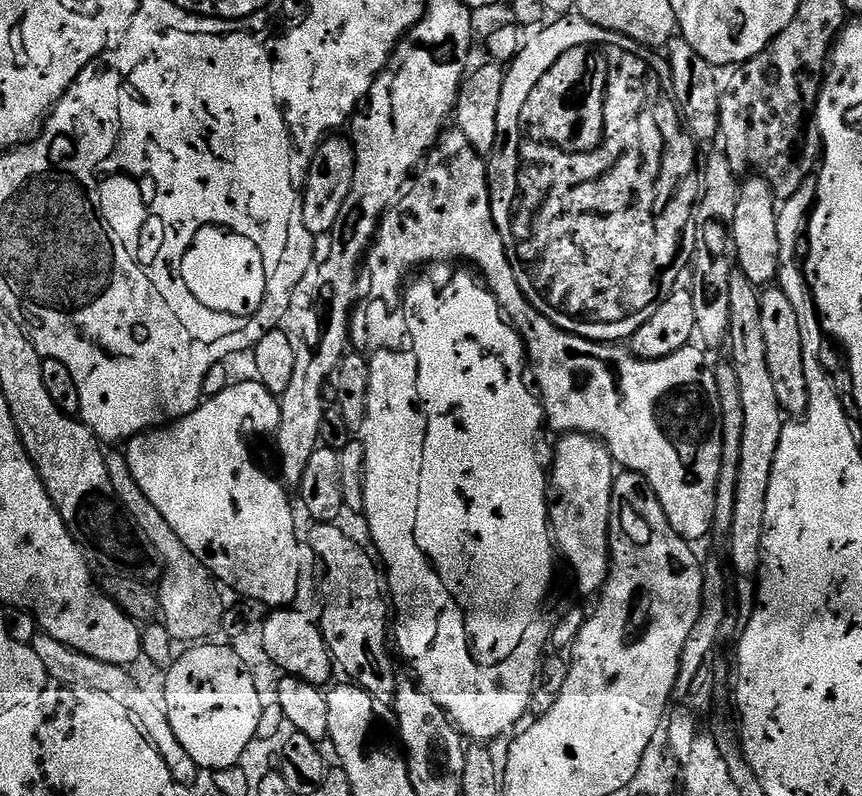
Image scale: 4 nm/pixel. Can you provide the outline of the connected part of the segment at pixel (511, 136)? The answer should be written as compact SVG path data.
M569 14L553 19L551 22L552 25L549 23L547 26L541 27L535 33L537 36L529 44L527 41L521 47L511 61L510 67L512 69L507 69L504 85L502 86L501 102L498 105L496 144L491 152L490 159L487 161L488 186L514 188L514 180L516 180L516 142L518 142L518 128L516 128L518 110L522 108L524 98L528 96L534 82L542 76L542 72L554 62L554 58L562 50L566 50L566 48L570 48L574 44L580 44L582 40L594 40L598 36L596 24L579 14Z

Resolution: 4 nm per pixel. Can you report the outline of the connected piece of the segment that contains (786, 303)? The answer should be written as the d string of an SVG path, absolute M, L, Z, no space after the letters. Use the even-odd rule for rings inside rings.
M768 286L761 291L760 305L762 334L766 341L766 363L770 366L770 379L774 381L774 391L778 394L780 411L792 418L803 417L808 410L808 387L798 314L794 311L790 298L786 298L786 294L778 286Z

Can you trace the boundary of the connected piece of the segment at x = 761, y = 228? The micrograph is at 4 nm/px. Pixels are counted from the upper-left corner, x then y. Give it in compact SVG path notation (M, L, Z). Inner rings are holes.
M749 175L749 180L739 185L732 223L732 237L736 243L738 270L757 286L768 286L780 275L780 247L778 246L778 197L761 176Z

